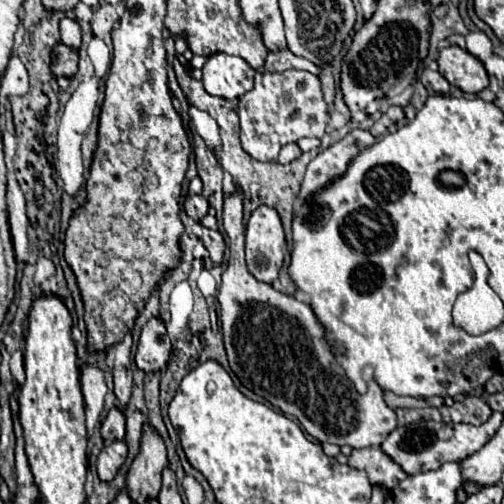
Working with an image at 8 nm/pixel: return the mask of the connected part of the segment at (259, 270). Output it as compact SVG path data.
M259 206L245 226L245 258L249 272L267 284L273 284L283 266L287 242L279 214L269 206Z

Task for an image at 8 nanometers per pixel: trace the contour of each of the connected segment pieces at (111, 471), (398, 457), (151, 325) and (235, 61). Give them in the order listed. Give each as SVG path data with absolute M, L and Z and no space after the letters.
M123 440L109 442L97 456L97 474L101 480L113 480L127 458L127 444Z
M495 412L491 418L479 426L473 424L445 424L445 422L433 422L433 420L421 420L417 424L407 424L395 428L385 442L381 444L381 450L387 452L407 474L419 474L425 470L437 470L445 462L461 462L479 448L483 448L493 434L499 430L503 422L503 414Z
M151 318L141 330L135 362L143 372L151 374L163 370L169 356L171 356L171 340L167 336L165 324L159 318Z
M213 54L203 66L203 86L209 94L235 100L253 88L255 70L239 56Z

